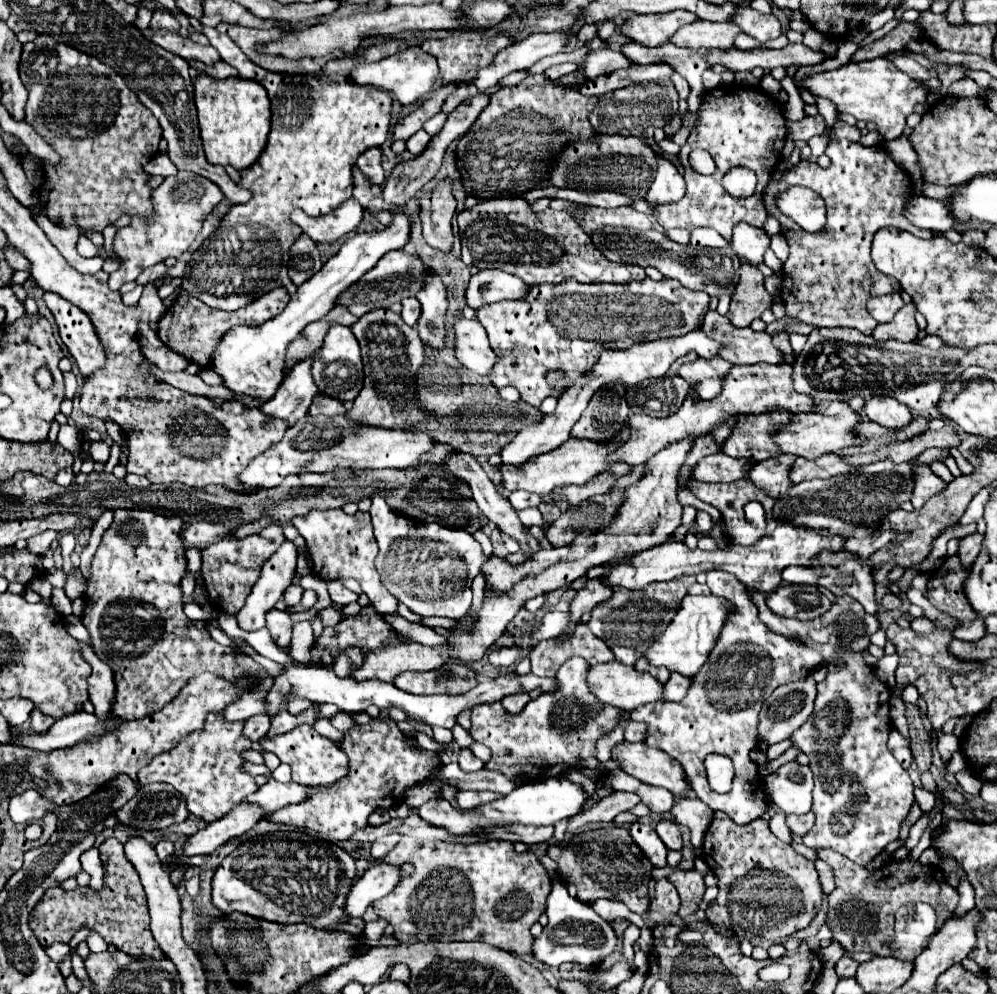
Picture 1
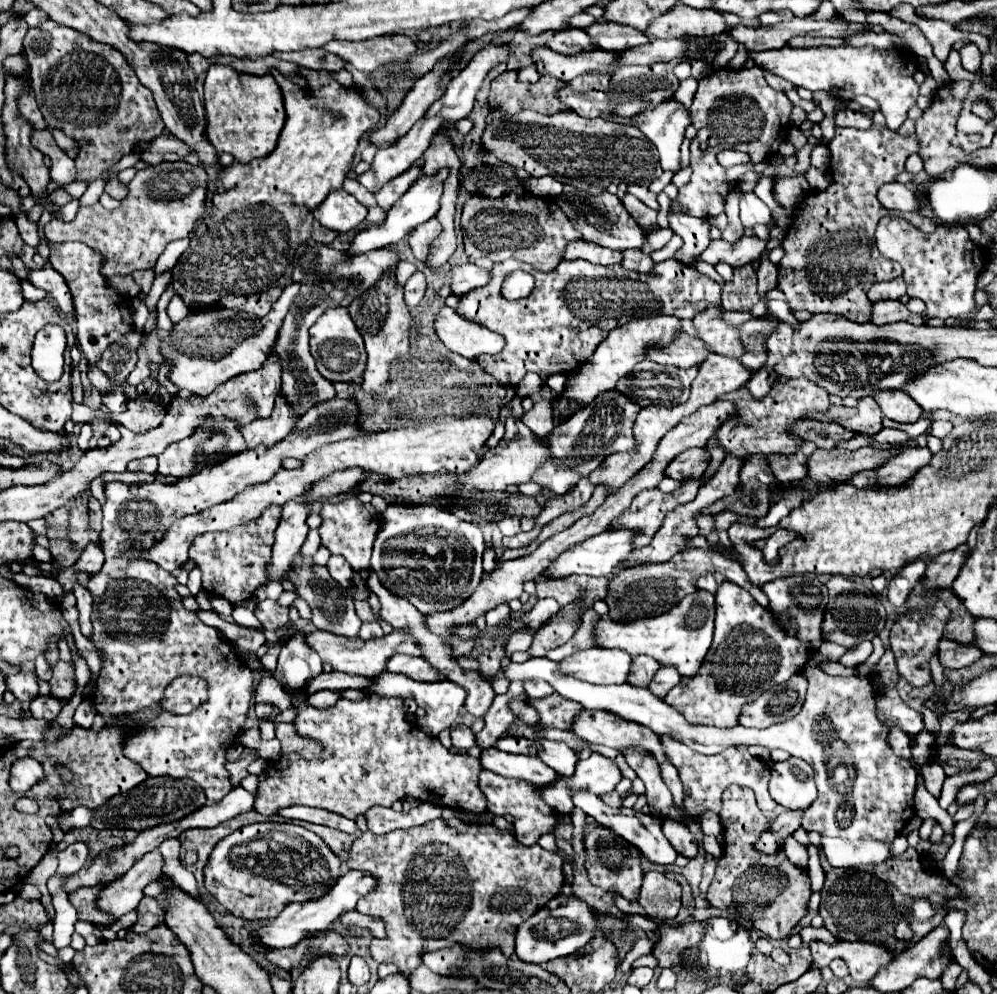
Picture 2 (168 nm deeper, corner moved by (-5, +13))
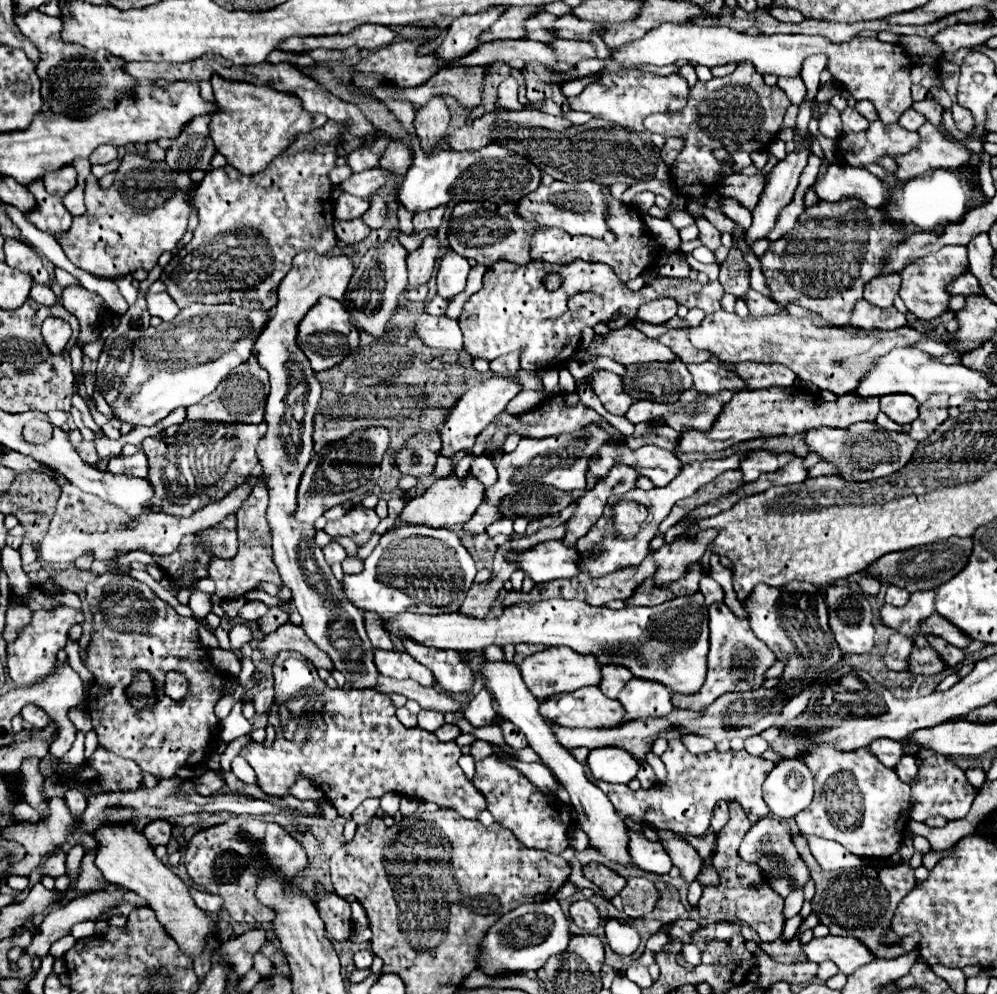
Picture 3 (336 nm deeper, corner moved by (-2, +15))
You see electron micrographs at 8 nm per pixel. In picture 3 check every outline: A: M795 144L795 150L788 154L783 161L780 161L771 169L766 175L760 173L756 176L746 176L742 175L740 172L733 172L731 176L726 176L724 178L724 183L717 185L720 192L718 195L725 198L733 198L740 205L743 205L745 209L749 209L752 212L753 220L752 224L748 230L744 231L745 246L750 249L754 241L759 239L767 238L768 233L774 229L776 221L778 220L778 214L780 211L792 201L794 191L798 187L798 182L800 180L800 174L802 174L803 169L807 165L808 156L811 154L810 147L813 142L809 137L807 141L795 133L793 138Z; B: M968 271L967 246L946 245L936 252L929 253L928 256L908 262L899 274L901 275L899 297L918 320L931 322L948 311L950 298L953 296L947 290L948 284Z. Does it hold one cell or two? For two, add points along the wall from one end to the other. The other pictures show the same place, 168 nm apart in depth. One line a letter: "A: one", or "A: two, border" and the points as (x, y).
A: two, border (765, 175), (763, 189), (758, 195), (752, 212)
B: one

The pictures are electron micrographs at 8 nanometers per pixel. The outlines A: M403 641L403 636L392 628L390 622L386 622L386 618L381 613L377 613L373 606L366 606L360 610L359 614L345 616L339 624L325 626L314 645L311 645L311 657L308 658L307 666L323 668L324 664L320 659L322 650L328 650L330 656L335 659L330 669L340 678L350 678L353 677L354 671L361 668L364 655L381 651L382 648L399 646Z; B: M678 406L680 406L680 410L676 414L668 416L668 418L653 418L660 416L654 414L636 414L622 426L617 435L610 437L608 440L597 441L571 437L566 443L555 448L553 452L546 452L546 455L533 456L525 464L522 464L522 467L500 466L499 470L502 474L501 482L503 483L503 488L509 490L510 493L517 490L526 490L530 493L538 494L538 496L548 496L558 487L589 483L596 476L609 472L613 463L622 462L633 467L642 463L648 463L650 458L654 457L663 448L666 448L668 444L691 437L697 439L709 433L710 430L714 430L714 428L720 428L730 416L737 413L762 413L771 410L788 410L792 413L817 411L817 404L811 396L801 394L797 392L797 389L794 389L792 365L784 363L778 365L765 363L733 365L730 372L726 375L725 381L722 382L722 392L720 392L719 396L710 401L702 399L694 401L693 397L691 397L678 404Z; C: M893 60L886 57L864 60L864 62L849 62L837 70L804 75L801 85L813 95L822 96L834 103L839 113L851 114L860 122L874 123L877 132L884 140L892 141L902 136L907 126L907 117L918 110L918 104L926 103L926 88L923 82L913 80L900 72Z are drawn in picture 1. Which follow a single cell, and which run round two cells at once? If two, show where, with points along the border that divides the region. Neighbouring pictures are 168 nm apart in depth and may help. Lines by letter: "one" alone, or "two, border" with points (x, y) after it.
A: two, border (363, 655), (356, 647), (350, 646), (337, 659)
B: two, border (628, 422), (631, 433), (630, 437), (608, 458), (612, 463)
C: one

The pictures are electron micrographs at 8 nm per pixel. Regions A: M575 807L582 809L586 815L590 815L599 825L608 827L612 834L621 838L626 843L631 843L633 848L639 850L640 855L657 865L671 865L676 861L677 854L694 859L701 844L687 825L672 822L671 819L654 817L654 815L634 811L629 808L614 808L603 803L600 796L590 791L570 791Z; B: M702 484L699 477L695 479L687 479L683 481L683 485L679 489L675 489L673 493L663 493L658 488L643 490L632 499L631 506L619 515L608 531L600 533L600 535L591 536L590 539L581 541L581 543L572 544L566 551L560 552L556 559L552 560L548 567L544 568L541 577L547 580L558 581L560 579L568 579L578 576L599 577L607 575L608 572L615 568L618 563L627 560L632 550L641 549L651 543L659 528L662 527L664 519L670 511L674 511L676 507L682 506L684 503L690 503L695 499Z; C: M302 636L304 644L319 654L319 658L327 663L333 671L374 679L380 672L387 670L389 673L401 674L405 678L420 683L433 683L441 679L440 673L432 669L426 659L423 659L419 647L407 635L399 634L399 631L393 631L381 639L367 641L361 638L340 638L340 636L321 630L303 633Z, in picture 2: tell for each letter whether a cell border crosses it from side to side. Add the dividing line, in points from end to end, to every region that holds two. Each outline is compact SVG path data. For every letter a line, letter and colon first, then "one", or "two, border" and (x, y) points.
A: two, border (662, 818), (660, 823), (662, 834), (676, 854)
B: two, border (609, 529), (628, 529), (632, 533), (630, 540), (632, 549)
C: two, border (420, 656), (395, 653), (386, 661), (385, 669)

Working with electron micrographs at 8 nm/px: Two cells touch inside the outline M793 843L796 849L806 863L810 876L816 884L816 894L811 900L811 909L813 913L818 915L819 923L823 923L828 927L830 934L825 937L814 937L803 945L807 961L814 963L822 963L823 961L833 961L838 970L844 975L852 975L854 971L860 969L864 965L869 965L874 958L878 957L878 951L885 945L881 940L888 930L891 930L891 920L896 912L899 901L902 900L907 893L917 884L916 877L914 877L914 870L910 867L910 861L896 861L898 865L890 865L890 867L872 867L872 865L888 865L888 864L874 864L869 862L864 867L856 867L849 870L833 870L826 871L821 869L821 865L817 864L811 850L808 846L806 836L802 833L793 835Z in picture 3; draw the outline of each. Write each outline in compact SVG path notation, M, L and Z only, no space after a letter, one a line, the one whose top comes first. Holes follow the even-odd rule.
M796 833L793 835L793 843L796 849L806 863L808 870L810 870L810 876L816 884L816 894L811 900L811 909L813 913L818 915L820 919L819 923L823 923L828 927L831 935L842 937L855 937L856 940L864 943L871 953L878 957L878 951L882 949L882 945L885 945L881 940L888 930L891 930L891 920L896 912L899 901L902 900L907 893L909 893L913 887L917 884L916 877L914 877L914 870L910 867L910 861L896 861L898 865L890 865L890 867L872 867L872 865L888 865L888 864L874 864L869 862L864 867L856 867L849 870L833 870L826 871L821 869L821 865L817 864L814 856L812 856L811 850L808 846L806 836L802 833Z
M828 934L825 937L814 937L803 945L807 961L822 963L833 961L844 975L852 975L864 965L869 965L875 958L870 949L856 940L855 937L842 937Z

